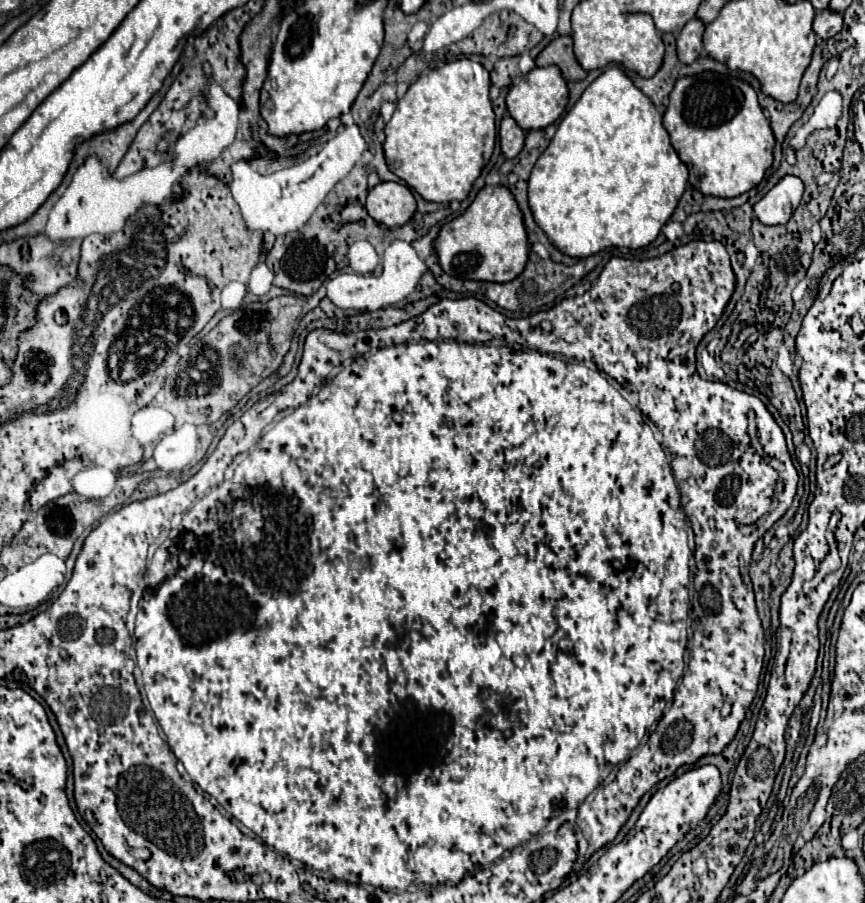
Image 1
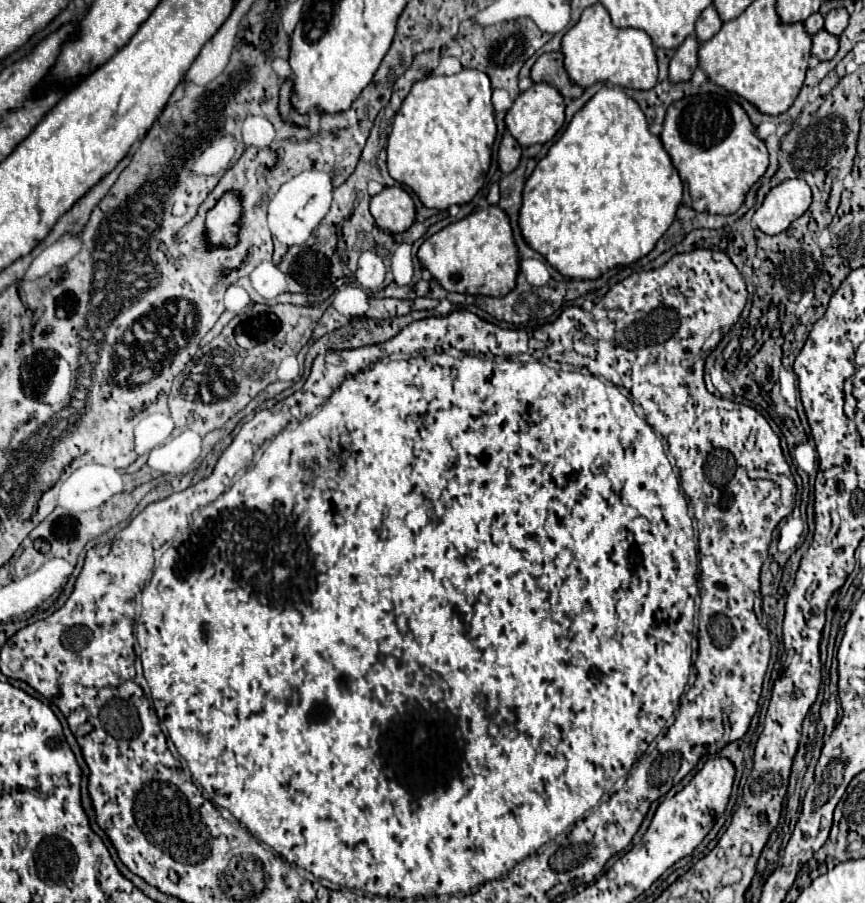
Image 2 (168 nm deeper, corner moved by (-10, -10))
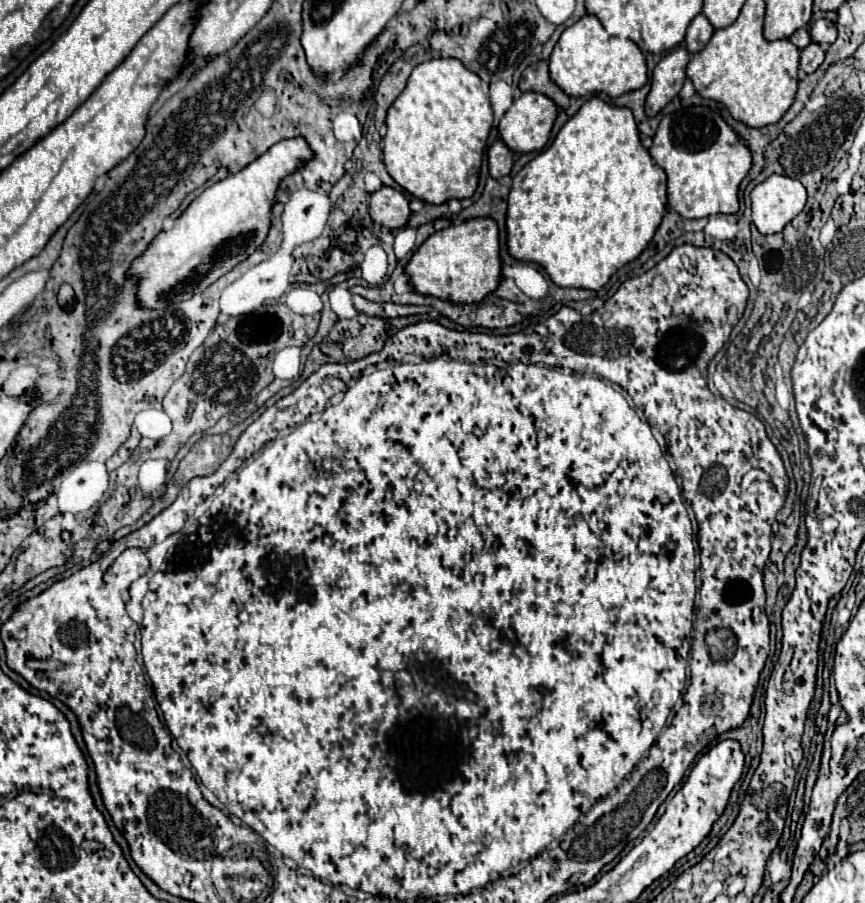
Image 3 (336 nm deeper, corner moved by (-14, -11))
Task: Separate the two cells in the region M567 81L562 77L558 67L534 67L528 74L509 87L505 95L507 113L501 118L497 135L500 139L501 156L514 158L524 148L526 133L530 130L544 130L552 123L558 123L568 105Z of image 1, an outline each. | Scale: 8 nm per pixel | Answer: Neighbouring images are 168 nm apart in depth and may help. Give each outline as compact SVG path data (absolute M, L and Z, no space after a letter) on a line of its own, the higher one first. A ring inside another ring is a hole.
M534 67L509 87L508 94L505 95L506 114L514 118L525 133L530 130L544 130L546 126L558 123L563 117L569 101L568 93L567 81L558 67Z
M507 114L501 118L497 135L500 139L500 148L502 148L501 156L506 159L518 156L522 148L524 148L526 133L516 124L514 118Z

